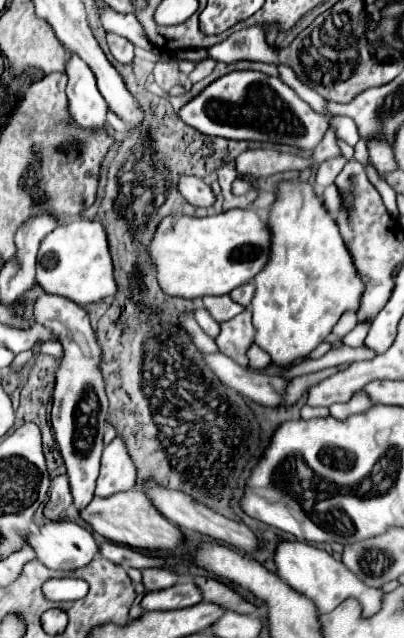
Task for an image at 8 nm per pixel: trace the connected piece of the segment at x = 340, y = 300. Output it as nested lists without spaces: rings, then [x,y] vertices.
[[[279,180],[275,184],[275,202],[269,208],[267,224],[273,240],[269,264],[253,278],[255,296],[251,300],[251,312],[257,328],[255,344],[273,358],[275,366],[287,368],[297,360],[305,360],[305,356],[329,336],[331,328],[345,312],[357,312],[365,284],[361,284],[361,276],[357,276],[357,268],[353,268],[353,256],[349,256],[341,240],[335,218],[327,212],[321,196],[309,182]]]

